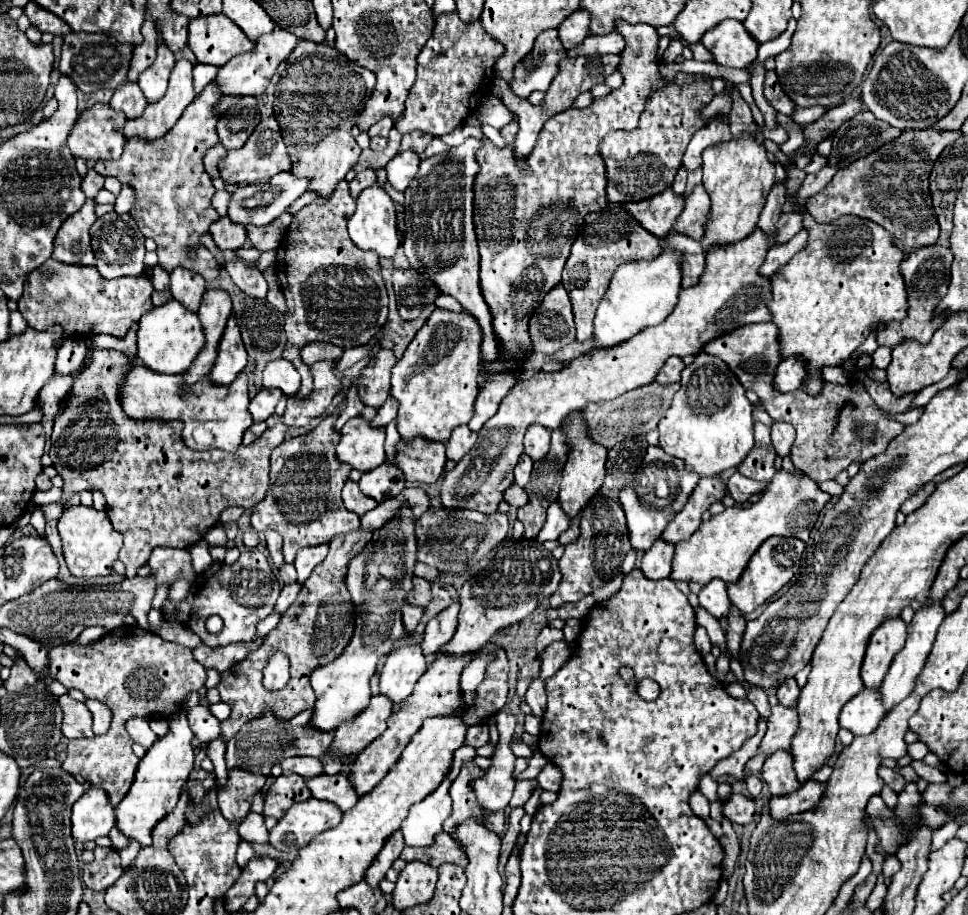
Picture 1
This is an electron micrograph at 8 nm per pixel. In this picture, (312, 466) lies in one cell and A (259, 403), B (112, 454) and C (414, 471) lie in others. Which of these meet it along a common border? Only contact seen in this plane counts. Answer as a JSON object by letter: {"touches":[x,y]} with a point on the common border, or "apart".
{"A":"apart","B":{"touches":[268,475]},"C":"apart"}

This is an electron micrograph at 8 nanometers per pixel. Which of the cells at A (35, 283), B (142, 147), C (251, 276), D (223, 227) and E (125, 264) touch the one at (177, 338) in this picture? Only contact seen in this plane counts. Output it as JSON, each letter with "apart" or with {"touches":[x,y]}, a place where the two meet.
{"A":{"touches":[143,314]},"B":"apart","C":"apart","D":"apart","E":"apart"}

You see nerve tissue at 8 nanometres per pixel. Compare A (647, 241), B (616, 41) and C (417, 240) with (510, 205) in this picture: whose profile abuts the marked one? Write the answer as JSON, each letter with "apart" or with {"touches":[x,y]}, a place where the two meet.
{"A":{"touches":[576,239]},"B":{"touches":[623,37]},"C":{"touches":[478,249]}}

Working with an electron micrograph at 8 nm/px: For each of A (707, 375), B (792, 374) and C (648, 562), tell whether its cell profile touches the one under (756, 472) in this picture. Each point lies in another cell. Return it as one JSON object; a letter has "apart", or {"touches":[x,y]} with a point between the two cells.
{"A":{"touches":[752,445]},"B":"apart","C":"apart"}

